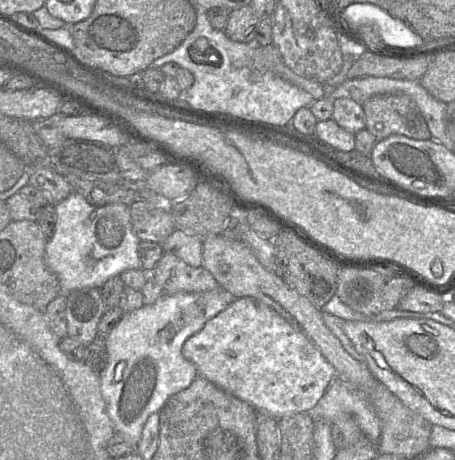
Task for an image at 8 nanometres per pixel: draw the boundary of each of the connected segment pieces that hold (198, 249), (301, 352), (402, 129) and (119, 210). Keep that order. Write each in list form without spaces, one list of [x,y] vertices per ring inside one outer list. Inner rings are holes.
[[[175,229],[161,245],[164,252],[176,255],[188,265],[202,266],[203,239],[199,236]]]
[[[248,296],[236,298],[198,333],[190,336],[183,344],[182,354],[195,365],[198,375],[249,403],[256,411],[276,419],[293,413],[310,413],[336,378],[334,367],[301,330],[262,301]]]
[[[404,94],[374,95],[362,105],[365,129],[381,141],[391,135],[430,140],[431,133],[416,103]]]
[[[77,192],[55,205],[55,231],[47,239],[45,262],[57,276],[60,294],[82,288],[101,288],[106,281],[126,270],[142,270],[138,255],[141,241],[133,231],[130,206],[112,203],[94,206]]]

